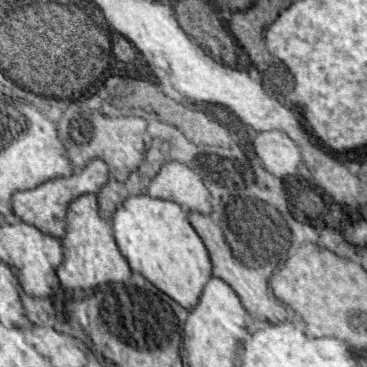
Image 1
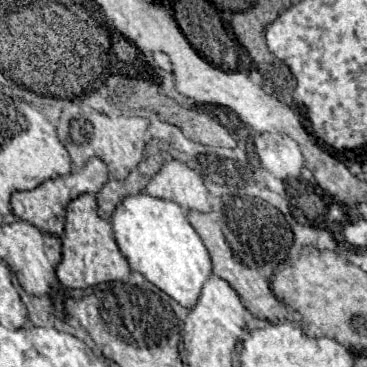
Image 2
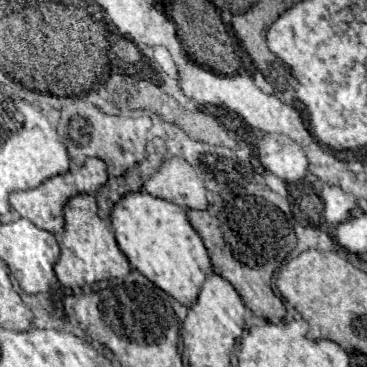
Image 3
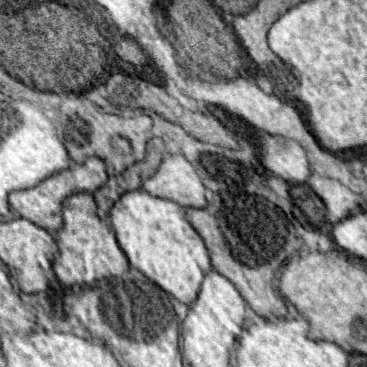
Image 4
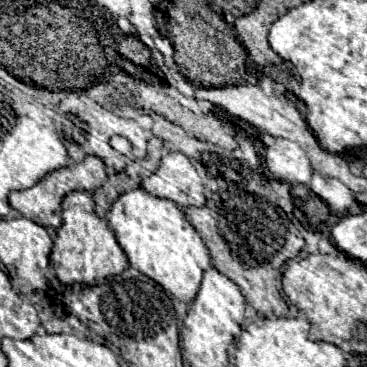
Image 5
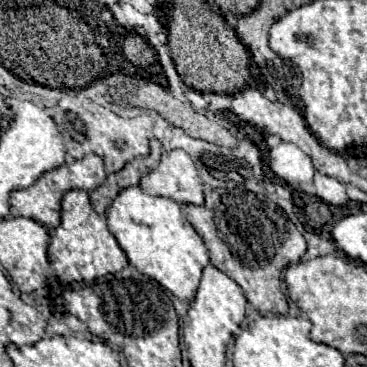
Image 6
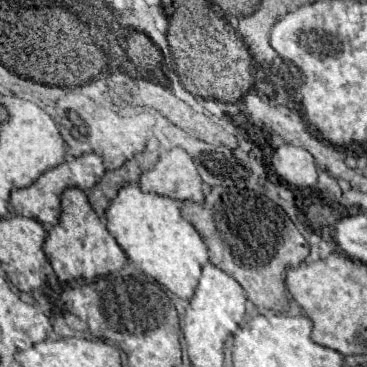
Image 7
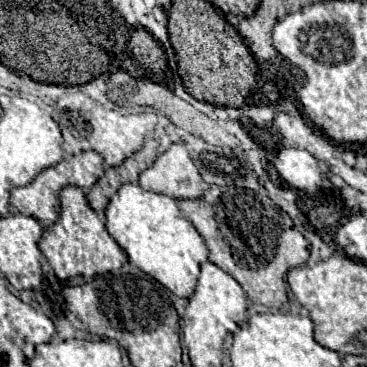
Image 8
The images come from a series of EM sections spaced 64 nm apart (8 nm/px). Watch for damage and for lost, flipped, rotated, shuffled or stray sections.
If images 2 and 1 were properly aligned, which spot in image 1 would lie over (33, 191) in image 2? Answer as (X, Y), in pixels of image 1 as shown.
(33, 191)

